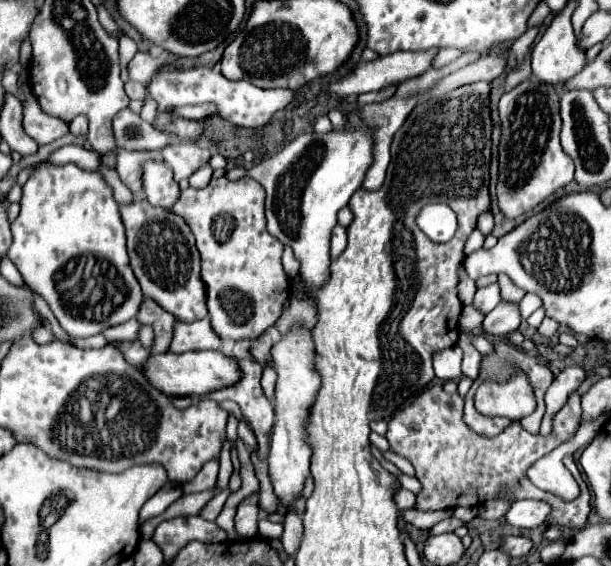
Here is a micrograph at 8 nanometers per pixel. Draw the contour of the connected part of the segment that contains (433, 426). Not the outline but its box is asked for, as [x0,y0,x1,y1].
[387,385,591,527]

